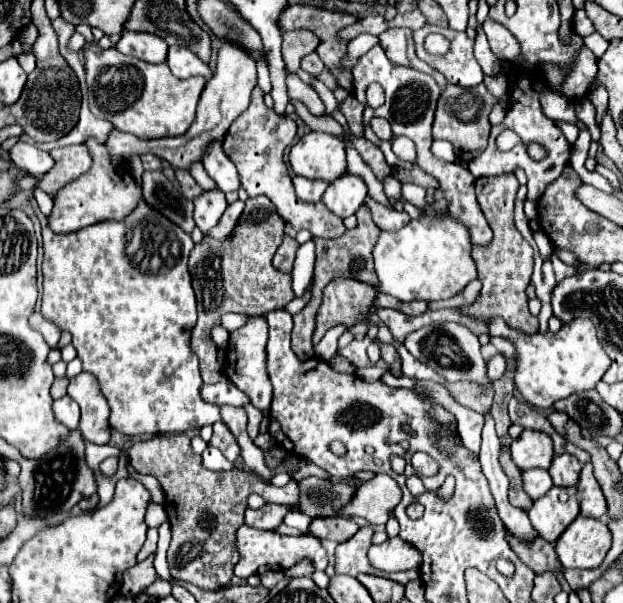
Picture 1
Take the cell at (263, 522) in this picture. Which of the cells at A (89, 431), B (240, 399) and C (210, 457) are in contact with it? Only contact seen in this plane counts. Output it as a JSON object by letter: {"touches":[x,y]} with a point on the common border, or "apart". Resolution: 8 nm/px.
{"A":"apart","B":"apart","C":"apart"}

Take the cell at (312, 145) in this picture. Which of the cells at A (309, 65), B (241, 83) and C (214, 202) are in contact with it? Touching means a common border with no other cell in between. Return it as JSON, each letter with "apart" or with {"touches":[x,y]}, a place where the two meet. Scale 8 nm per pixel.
{"A":"apart","B":"apart","C":"apart"}

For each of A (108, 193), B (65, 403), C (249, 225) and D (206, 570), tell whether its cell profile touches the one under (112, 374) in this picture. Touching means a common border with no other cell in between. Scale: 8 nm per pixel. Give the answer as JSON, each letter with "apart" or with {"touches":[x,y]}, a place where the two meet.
{"A":{"touches":[87,226]},"B":"apart","C":{"touches":[197,316]},"D":{"touches":[169,433]}}

